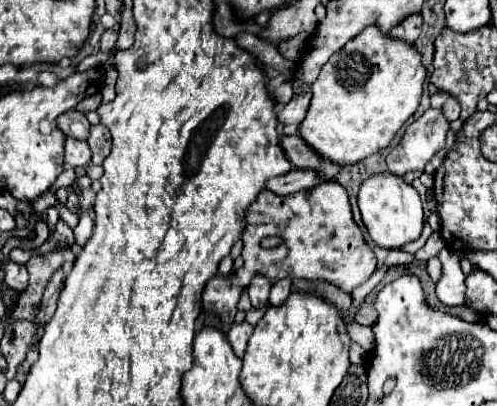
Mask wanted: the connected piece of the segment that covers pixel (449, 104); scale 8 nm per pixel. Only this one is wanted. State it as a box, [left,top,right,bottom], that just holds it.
[443,97,459,123]

